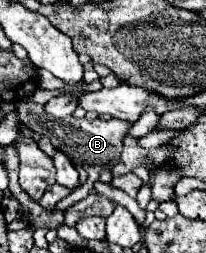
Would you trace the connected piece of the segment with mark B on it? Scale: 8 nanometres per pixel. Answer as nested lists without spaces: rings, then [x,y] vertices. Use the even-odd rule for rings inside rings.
[[[21,100],[19,102],[19,116],[21,116],[21,122],[39,132],[39,134],[47,134],[51,144],[65,152],[77,166],[85,166],[89,170],[85,170],[89,174],[89,182],[95,184],[95,180],[99,180],[101,172],[107,170],[107,168],[113,168],[119,158],[121,158],[121,150],[123,150],[123,138],[125,134],[129,132],[131,128],[131,122],[123,122],[123,120],[117,120],[117,118],[111,118],[111,120],[87,120],[87,118],[63,118],[63,120],[53,120],[49,118],[45,112],[43,112],[43,106],[41,104],[33,104],[33,102],[27,102],[27,100]]]

